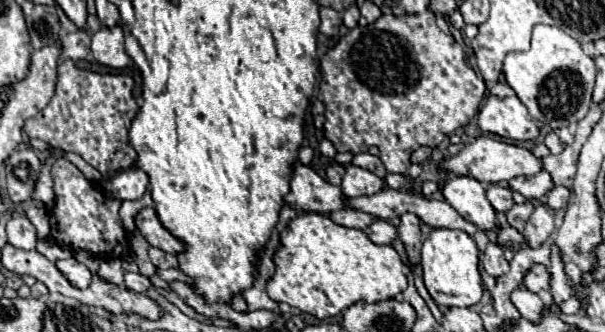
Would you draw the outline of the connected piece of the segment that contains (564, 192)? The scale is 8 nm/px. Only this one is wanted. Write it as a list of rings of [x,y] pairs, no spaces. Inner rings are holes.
[[[554,186],[550,192],[548,192],[548,206],[554,208],[554,210],[560,210],[560,208],[566,208],[570,202],[570,190],[564,188],[564,186]]]

